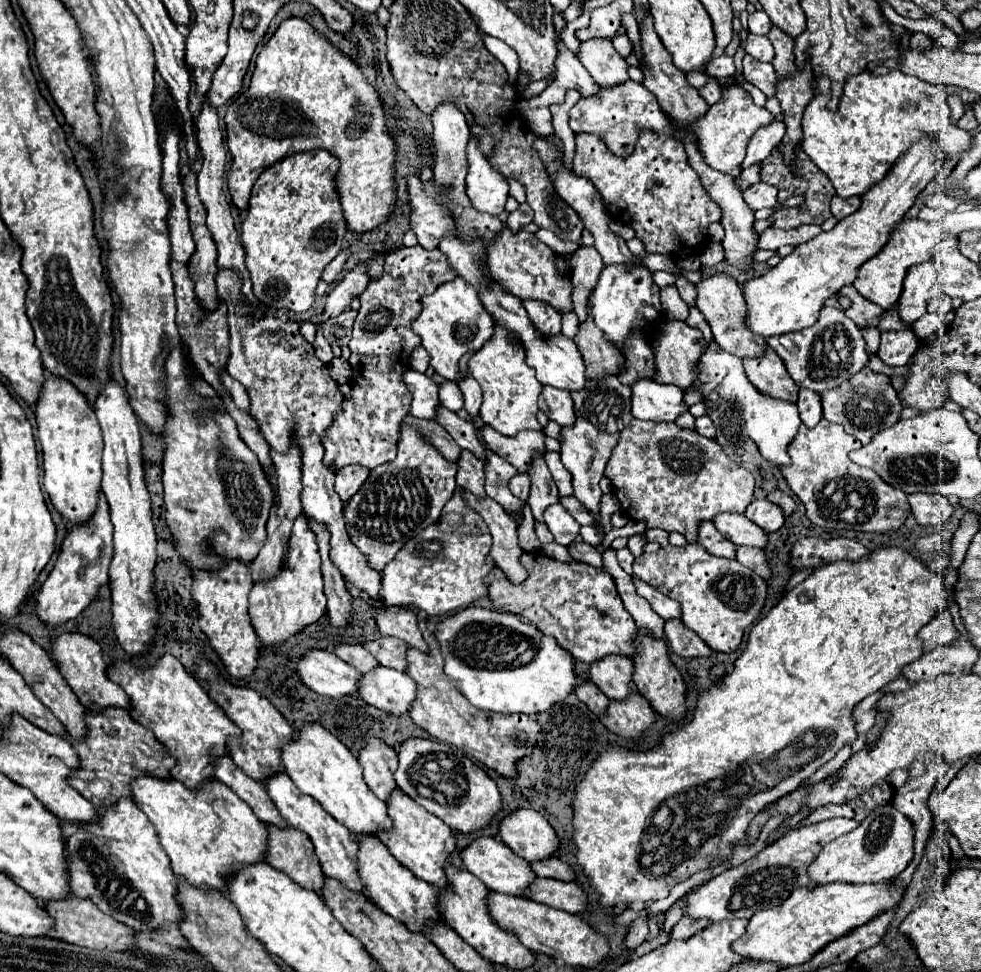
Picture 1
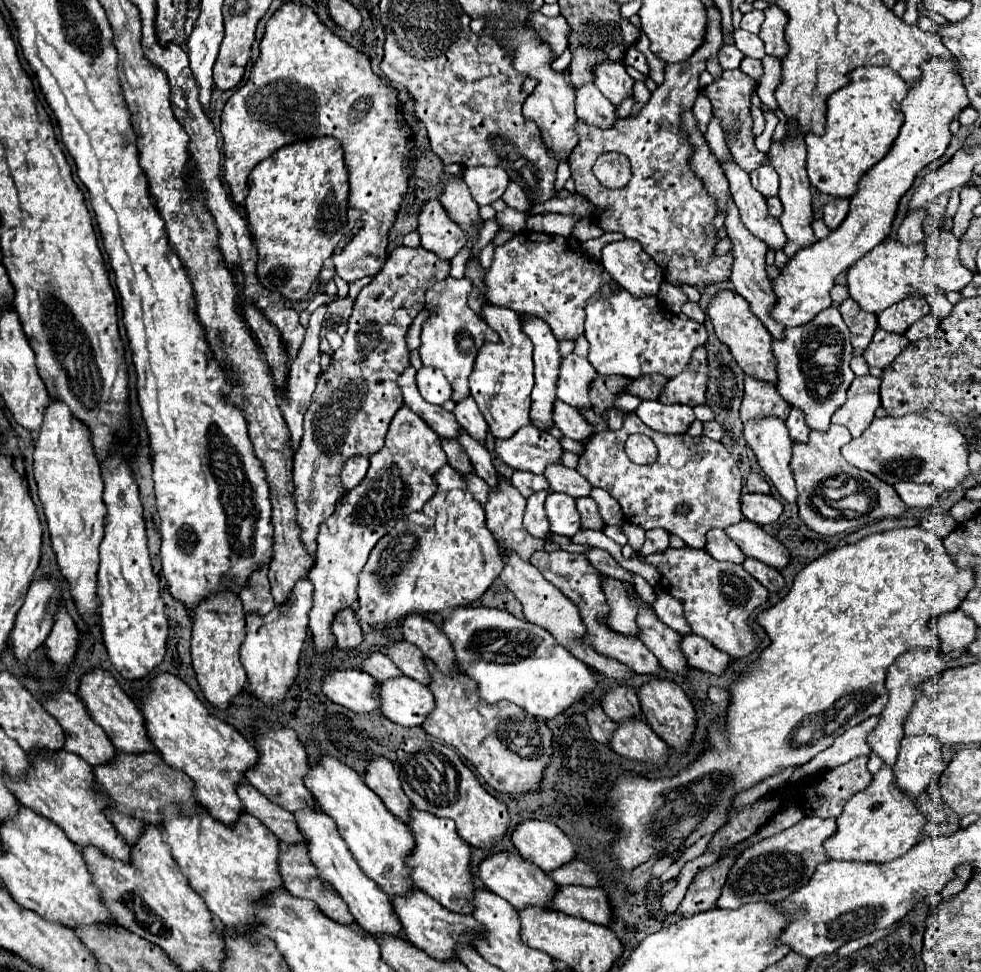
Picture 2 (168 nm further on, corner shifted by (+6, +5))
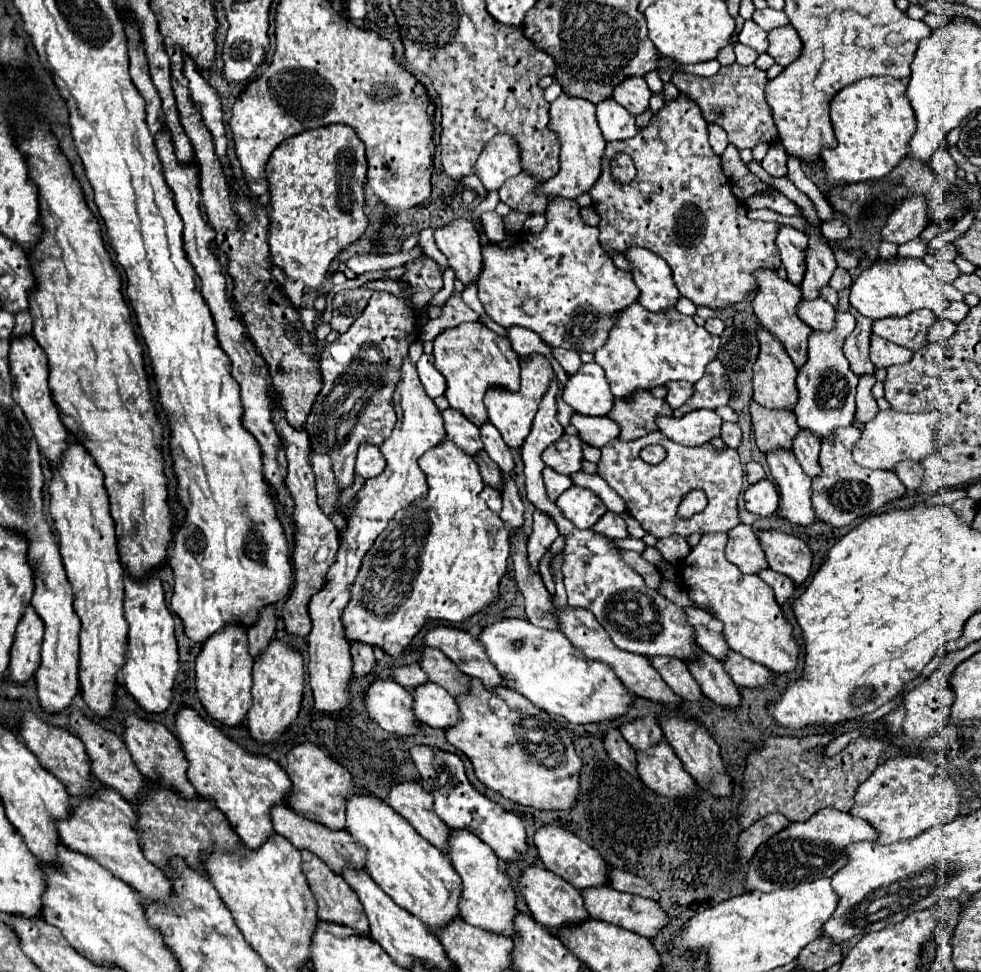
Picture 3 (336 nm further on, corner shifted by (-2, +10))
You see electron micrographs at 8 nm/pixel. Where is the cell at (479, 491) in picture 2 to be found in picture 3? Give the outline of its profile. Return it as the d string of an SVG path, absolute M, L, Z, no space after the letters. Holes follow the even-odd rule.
M484 487L484 491L480 493L480 497L486 501L486 505L488 505L494 513L498 513L498 511L502 509L502 497L500 497L500 493L498 493L496 489Z

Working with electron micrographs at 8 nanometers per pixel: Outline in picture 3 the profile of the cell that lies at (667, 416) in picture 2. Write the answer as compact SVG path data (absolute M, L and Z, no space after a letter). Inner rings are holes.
M698 409L682 419L658 417L658 427L670 441L686 447L696 447L706 445L720 435L722 419L710 409Z

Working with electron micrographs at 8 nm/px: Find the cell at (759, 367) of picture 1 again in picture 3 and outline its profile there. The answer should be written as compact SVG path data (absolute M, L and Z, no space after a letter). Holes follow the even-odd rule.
M752 401L750 413L756 445L764 455L774 449L792 449L792 441L800 431L792 411L766 409Z

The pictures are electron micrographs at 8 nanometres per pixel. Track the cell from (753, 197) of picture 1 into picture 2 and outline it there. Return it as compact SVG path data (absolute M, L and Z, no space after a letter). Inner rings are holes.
M760 166L758 170L754 170L754 174L750 174L752 178L752 186L764 194L766 198L778 196L778 174L774 172L772 166Z

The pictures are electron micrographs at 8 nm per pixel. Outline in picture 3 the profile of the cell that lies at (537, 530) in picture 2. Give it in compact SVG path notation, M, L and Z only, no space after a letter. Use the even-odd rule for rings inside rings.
M536 511L534 513L534 531L528 537L528 563L534 573L540 573L538 571L540 559L550 549L550 545L556 537L558 537L558 529L554 529L554 521L550 521L550 517L546 517L544 513Z

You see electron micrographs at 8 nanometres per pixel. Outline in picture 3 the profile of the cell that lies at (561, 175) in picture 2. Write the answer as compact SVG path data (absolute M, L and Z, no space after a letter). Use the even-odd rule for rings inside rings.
M462 323L454 329L446 329L440 337L434 339L434 367L446 379L444 397L452 409L462 411L476 427L482 427L488 421L484 395L488 389L506 389L518 391L520 387L520 359L514 353L510 339L496 335L480 323Z

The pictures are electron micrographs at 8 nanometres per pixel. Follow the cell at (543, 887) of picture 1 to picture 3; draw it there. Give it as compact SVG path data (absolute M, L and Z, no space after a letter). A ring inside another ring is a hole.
M598 887L598 889L584 889L582 895L586 901L586 909L594 919L618 925L622 929L634 931L634 933L648 937L648 939L654 939L658 935L658 931L670 923L668 913L656 901L638 897L632 893L620 893L620 891L614 891L612 887Z

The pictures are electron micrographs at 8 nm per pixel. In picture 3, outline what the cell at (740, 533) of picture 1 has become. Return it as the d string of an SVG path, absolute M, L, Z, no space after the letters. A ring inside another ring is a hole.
M756 531L770 569L792 579L794 585L802 585L810 575L812 551L810 547L788 533L780 531Z

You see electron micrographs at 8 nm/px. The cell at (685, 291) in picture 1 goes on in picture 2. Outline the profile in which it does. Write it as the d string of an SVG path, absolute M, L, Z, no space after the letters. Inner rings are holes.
M692 300L684 302L684 304L682 304L682 312L684 312L688 318L696 320L696 322L704 322L704 320L706 320L706 318L704 318L704 312L702 312L702 308L700 308L698 302L692 302Z

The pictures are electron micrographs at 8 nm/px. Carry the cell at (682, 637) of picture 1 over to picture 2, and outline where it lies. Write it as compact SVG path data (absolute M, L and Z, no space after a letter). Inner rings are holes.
M682 634L680 650L686 654L688 666L706 670L712 674L722 674L730 662L730 656L724 652L718 652L710 642L696 634Z

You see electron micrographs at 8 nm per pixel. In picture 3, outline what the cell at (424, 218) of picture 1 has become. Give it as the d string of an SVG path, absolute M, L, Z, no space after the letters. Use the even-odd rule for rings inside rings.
M456 219L448 227L436 229L434 239L440 251L448 257L448 263L454 269L456 279L460 279L464 287L476 283L482 271L482 247L472 221Z

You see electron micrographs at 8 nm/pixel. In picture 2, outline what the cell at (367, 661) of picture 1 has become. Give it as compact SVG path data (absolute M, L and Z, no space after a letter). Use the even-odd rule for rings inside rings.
M374 652L370 654L364 662L362 662L362 670L368 672L370 676L374 676L378 682L386 680L386 678L394 678L400 676L400 670L390 662L390 658L382 652Z

